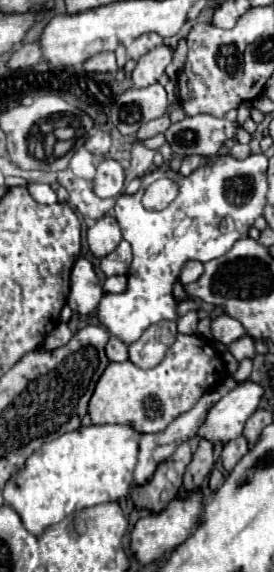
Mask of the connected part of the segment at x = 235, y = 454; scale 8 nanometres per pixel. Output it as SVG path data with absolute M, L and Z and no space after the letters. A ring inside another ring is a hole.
M238 437L238 439L234 439L234 441L228 441L228 443L224 445L224 449L222 449L222 455L220 455L222 467L224 467L226 471L232 471L232 469L236 467L236 463L238 463L246 453L248 453L248 441L246 441L244 437Z

